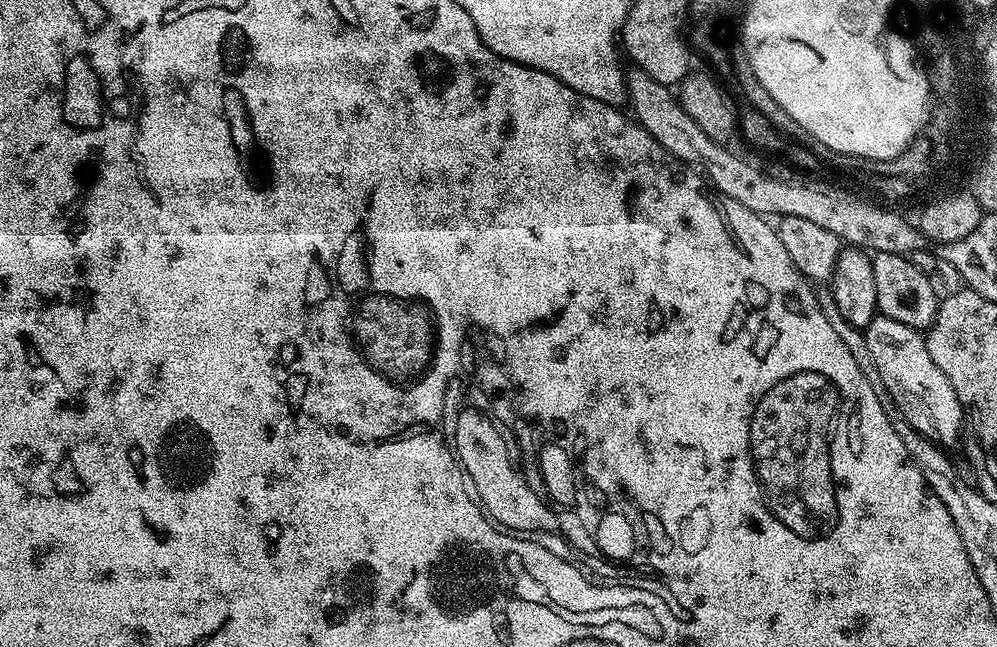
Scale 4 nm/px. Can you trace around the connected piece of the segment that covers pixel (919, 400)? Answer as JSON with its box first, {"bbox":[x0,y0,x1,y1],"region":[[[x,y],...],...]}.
{"bbox":[862,314,966,446],"region":[[[879,314],[862,331],[866,350],[870,350],[870,358],[874,358],[878,374],[902,418],[933,444],[947,446],[955,440],[957,443],[962,436],[966,412],[958,394],[954,394],[954,386],[950,386],[950,378],[934,366],[927,339],[917,329]]]}

